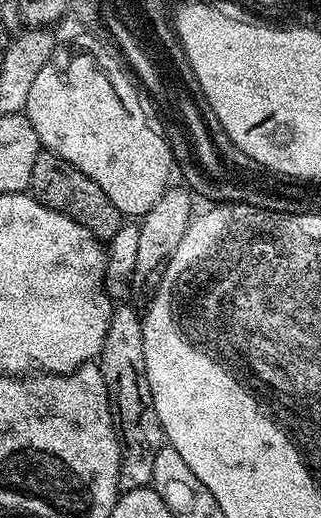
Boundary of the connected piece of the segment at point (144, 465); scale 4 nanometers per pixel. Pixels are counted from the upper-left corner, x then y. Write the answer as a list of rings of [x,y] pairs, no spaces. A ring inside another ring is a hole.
[[[118,304],[111,309],[100,355],[102,375],[110,397],[110,411],[118,431],[118,445],[122,447],[118,477],[118,489],[122,492],[151,485],[156,452],[160,452],[164,444],[162,425],[156,416],[144,364],[142,314],[126,305],[130,304]]]

